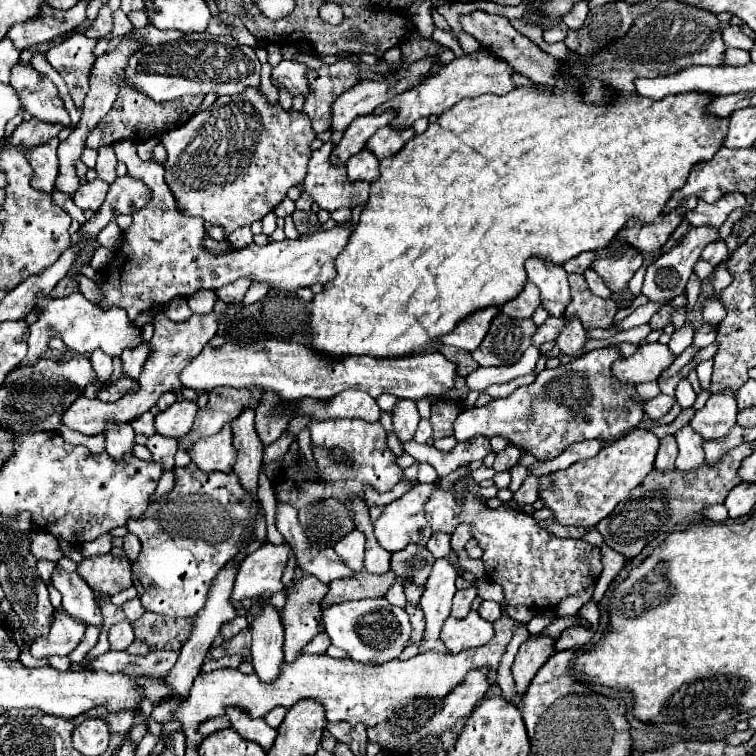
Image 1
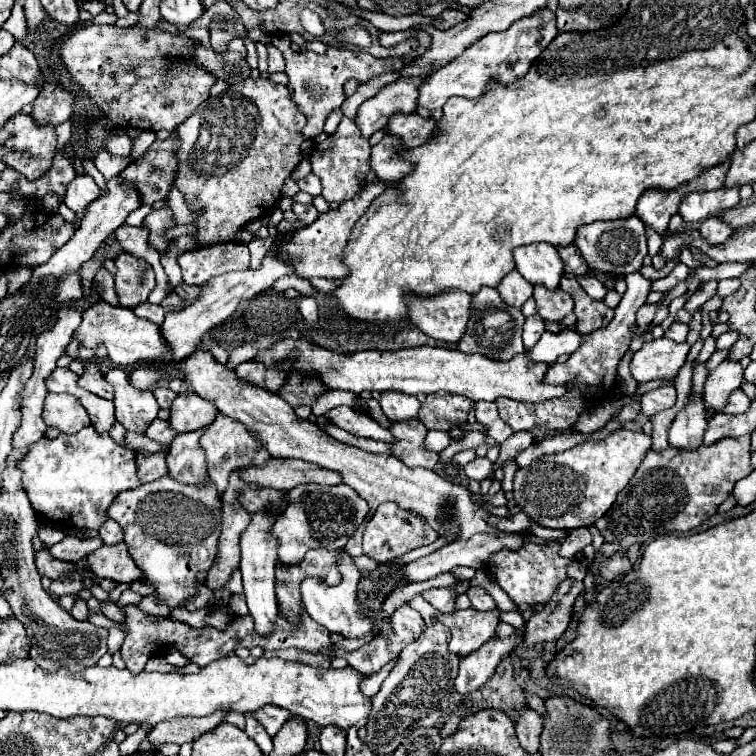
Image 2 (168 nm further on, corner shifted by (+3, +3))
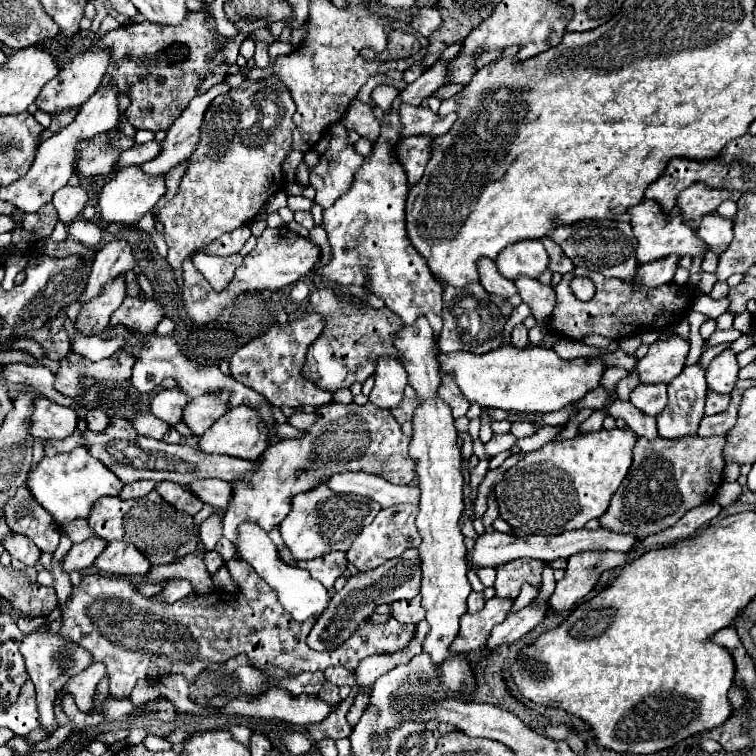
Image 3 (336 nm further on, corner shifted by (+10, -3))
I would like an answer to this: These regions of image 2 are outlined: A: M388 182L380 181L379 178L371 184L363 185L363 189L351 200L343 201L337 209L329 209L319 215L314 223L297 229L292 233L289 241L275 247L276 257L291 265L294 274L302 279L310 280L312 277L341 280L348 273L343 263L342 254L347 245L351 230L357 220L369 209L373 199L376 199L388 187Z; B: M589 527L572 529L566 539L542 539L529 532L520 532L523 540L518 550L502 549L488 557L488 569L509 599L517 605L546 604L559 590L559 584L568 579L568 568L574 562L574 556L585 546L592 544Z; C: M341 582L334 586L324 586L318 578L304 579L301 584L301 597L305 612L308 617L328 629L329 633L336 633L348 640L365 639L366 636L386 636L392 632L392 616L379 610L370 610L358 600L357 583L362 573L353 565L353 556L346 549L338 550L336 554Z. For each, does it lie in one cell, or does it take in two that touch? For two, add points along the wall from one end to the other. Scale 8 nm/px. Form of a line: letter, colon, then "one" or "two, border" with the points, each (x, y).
A: one
B: two, border (561, 541), (558, 552), (562, 556), (573, 559)
C: one

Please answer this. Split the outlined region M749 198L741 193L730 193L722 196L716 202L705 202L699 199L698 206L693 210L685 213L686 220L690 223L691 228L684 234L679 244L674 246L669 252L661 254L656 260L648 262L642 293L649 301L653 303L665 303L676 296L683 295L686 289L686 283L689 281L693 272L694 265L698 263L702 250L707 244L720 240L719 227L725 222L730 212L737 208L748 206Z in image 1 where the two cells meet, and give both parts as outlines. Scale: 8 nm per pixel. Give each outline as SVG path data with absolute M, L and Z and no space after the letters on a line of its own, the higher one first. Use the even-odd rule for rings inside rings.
M730 193L722 196L716 202L705 202L699 199L698 206L685 213L686 220L691 227L700 225L711 225L720 227L725 222L730 212L737 208L748 206L749 198L741 193Z
M700 225L689 228L684 234L679 244L674 246L669 252L661 254L656 260L648 262L642 293L649 301L653 303L665 303L676 296L683 295L686 289L686 283L689 281L693 272L694 265L698 263L702 250L707 244L720 240L719 227L711 227L711 225Z

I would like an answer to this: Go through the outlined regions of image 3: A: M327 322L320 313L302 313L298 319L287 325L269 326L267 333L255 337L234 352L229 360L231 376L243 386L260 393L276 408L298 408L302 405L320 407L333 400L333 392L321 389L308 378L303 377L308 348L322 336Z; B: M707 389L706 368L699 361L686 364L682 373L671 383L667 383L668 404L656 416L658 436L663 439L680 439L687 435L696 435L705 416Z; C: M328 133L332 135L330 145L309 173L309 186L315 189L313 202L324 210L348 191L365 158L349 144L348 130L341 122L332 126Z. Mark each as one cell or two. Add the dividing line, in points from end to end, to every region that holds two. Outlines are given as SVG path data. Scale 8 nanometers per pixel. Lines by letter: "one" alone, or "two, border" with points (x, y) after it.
A: one
B: one
C: one

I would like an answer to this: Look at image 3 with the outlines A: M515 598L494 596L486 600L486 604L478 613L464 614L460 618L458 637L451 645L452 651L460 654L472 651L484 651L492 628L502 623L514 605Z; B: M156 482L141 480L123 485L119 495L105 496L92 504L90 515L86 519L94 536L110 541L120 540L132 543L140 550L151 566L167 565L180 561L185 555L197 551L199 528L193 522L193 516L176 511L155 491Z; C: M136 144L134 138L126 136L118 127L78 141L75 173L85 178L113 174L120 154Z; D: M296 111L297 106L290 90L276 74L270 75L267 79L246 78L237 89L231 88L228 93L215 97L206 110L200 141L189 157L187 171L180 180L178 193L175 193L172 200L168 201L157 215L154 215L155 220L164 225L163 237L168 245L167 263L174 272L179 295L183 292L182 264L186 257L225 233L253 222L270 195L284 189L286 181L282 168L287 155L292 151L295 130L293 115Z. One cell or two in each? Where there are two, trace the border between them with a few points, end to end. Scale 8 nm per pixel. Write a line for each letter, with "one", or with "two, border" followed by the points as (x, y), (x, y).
A: one
B: two, border (154, 490), (138, 498), (123, 499), (116, 496)
C: one
D: one

